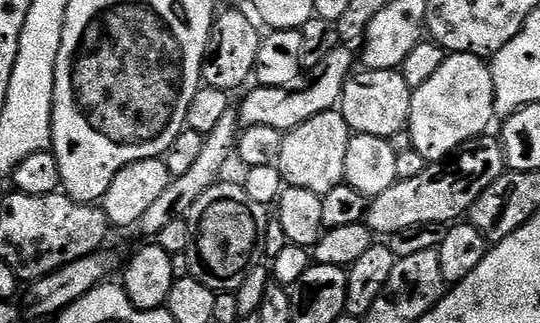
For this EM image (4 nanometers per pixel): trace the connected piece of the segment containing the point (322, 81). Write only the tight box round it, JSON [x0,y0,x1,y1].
[237,46,357,134]

